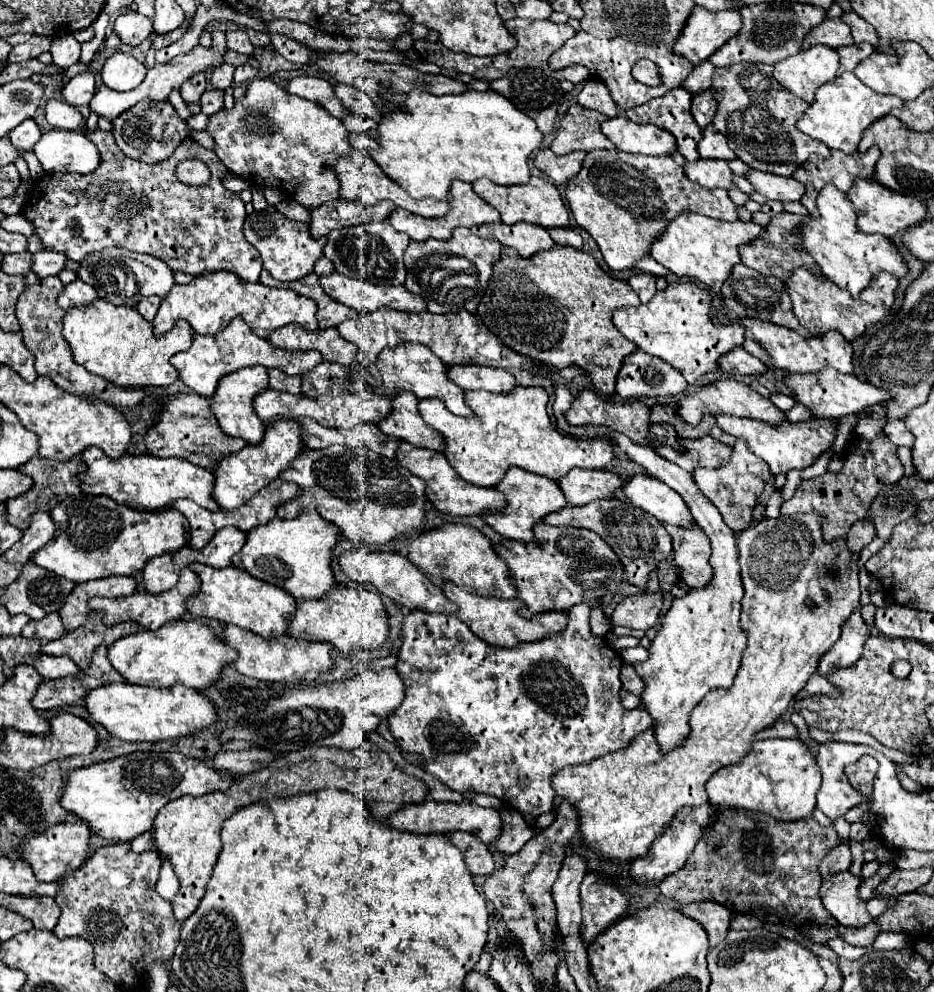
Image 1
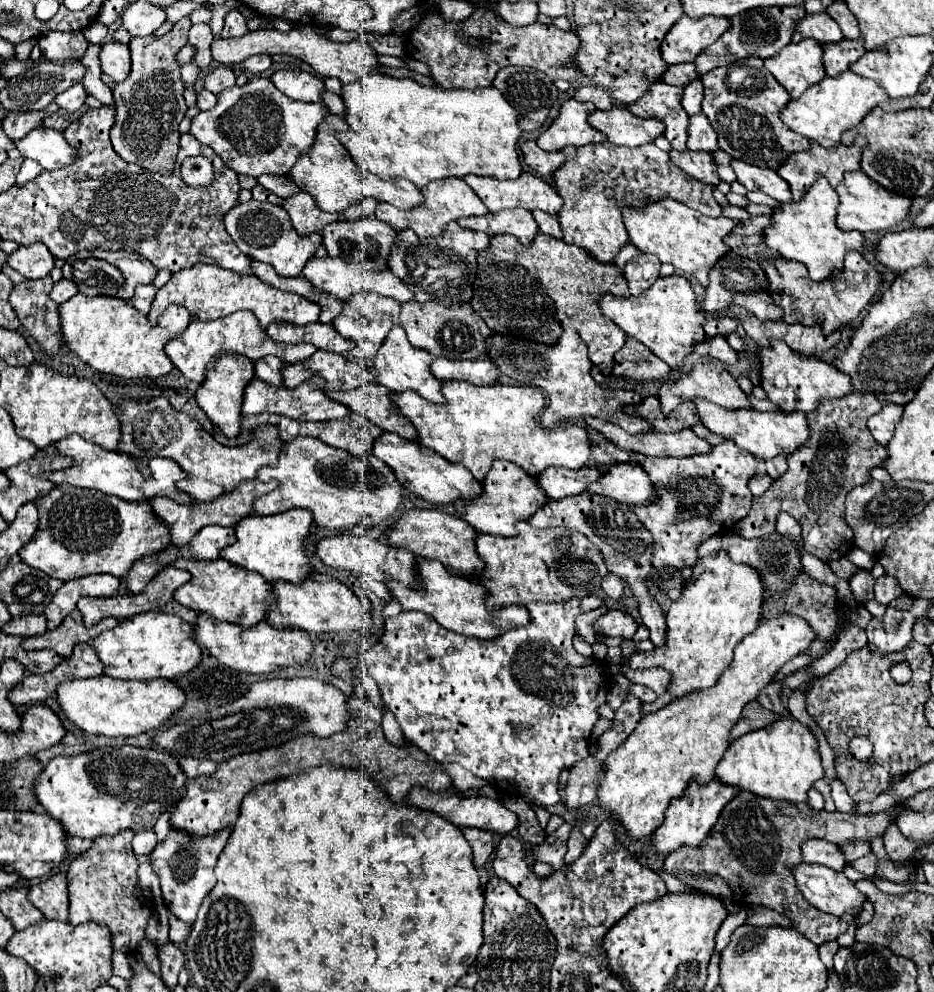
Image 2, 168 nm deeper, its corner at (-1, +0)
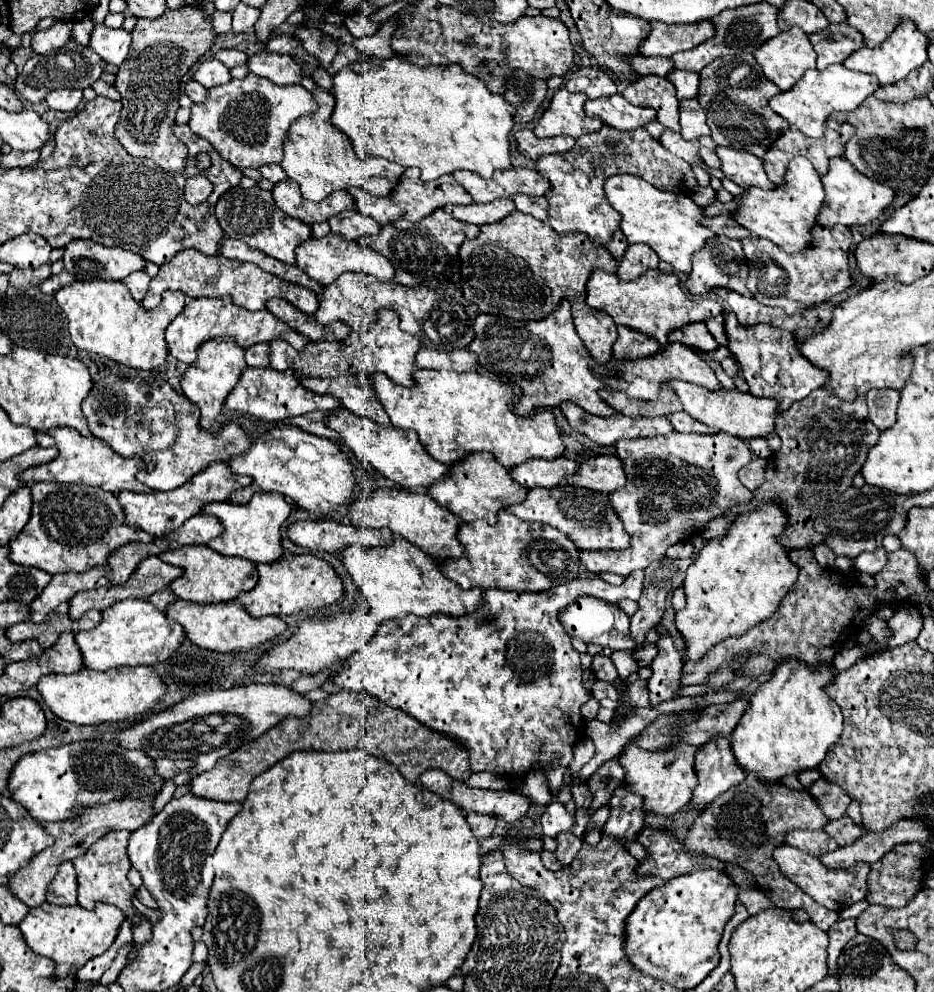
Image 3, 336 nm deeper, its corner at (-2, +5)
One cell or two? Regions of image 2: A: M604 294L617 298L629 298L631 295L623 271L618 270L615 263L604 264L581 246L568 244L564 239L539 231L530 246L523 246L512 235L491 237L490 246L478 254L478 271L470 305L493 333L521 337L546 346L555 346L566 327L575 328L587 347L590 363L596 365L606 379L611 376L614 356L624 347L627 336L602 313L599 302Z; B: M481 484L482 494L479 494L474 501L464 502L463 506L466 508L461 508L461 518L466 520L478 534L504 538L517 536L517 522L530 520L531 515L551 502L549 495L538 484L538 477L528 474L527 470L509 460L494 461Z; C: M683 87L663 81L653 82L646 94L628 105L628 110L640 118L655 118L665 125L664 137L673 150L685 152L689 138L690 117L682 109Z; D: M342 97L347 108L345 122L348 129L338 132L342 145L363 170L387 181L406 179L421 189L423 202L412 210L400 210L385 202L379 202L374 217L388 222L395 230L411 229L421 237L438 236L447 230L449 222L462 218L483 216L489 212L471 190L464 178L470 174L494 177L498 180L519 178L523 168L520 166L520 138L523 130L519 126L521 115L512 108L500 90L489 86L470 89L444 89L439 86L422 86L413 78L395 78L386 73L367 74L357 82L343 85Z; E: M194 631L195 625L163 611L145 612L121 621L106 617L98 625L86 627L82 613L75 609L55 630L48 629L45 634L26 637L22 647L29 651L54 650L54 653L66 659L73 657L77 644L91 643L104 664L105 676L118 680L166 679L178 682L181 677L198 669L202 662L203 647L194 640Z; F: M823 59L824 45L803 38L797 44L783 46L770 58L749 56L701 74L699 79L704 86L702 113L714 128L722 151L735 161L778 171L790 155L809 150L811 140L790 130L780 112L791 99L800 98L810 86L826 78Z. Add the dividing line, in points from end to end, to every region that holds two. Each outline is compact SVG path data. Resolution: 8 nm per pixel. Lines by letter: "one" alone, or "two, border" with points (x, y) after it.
A: one
B: one
C: one
D: two, border (463, 179), (455, 176), (433, 179), (420, 188)
E: two, border (119, 621), (114, 627), (102, 631), (90, 642)
F: two, border (764, 59), (763, 65), (765, 68), (791, 98)

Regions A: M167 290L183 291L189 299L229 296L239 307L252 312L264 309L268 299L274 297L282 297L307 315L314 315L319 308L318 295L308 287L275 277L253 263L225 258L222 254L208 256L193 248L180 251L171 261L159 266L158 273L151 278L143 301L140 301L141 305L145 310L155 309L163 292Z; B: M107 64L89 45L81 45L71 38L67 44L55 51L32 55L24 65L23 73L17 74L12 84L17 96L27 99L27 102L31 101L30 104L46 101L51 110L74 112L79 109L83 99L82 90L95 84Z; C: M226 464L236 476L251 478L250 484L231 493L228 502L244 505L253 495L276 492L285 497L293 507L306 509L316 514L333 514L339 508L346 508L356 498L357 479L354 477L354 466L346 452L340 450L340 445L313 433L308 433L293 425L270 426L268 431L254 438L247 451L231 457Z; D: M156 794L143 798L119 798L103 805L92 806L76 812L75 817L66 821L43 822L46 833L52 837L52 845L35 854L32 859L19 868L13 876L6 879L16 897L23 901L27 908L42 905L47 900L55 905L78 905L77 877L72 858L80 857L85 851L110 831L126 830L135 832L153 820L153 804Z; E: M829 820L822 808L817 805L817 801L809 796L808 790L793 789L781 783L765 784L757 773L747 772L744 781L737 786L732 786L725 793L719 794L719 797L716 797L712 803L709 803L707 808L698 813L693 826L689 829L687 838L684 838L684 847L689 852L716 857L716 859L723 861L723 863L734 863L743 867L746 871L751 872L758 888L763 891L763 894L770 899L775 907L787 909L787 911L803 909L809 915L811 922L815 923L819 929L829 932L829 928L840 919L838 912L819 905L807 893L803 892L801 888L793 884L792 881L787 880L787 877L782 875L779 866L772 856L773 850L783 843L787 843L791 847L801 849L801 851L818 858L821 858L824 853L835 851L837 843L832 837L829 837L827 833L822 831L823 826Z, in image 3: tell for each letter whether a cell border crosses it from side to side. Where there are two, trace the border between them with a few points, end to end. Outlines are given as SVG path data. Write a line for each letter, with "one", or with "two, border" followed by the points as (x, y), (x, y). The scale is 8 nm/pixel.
A: one
B: two, border (81, 90), (69, 87), (55, 88), (44, 97), (45, 100)
C: one
D: two, border (71, 860), (65, 860), (56, 869), (46, 889), (46, 899)
E: two, border (821, 830), (791, 828), (783, 837), (786, 842)

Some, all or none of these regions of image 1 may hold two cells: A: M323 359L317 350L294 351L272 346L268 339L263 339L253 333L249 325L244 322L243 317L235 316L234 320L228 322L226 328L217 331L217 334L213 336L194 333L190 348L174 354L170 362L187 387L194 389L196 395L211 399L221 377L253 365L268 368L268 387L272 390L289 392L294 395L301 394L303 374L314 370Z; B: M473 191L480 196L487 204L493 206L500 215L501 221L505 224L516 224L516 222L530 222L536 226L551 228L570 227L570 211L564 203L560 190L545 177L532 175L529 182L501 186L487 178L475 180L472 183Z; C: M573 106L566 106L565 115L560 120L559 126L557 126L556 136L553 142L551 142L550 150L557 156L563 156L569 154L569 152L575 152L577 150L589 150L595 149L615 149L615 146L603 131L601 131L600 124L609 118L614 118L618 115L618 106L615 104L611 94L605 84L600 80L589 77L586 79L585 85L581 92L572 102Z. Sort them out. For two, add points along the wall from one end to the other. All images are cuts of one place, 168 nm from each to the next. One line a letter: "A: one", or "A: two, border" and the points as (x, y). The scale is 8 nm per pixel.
A: two, border (268, 368), (270, 366), (277, 367), (285, 373), (291, 375), (298, 374), (301, 377)
B: one
C: two, border (573, 101), (585, 107), (596, 109), (606, 116)

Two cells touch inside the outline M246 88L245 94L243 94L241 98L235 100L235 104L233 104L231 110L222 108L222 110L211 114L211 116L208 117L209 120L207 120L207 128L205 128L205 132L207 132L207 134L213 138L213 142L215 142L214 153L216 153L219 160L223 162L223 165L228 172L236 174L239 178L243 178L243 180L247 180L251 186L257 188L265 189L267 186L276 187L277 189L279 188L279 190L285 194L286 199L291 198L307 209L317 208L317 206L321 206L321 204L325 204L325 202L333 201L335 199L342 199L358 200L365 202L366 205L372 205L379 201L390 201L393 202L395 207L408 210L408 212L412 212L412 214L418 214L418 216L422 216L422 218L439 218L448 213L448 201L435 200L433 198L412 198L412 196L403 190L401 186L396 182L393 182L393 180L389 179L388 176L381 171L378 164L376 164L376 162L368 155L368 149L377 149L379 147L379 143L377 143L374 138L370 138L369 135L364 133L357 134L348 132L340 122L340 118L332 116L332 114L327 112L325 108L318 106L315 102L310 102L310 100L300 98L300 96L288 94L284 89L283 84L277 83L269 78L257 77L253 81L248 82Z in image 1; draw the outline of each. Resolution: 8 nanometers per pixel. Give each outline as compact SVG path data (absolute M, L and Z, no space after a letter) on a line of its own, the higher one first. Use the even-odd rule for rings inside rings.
M257 77L253 81L248 82L246 88L245 94L243 94L241 98L235 100L235 104L233 104L231 110L222 108L222 110L211 114L211 116L208 117L209 120L207 120L207 128L205 128L205 132L207 132L207 134L213 138L213 142L215 142L214 153L216 153L219 160L223 162L226 170L236 174L239 178L243 178L243 180L247 180L251 186L261 189L265 189L267 186L276 187L277 189L279 188L279 190L285 194L286 199L291 198L307 209L317 208L317 206L321 206L321 204L325 204L325 202L340 199L340 185L339 179L337 179L337 174L335 174L335 161L341 156L350 154L352 150L348 139L350 132L343 127L340 118L332 116L332 114L327 112L325 108L318 106L315 102L310 102L310 100L300 98L300 96L288 94L284 89L283 84L277 83L269 78Z
M349 133L349 144L351 144L351 153L341 156L335 161L335 174L339 179L339 195L342 200L358 200L365 202L366 205L372 205L379 201L390 201L398 208L403 208L418 214L422 218L439 218L449 211L448 201L435 200L433 198L412 198L401 186L389 179L381 171L378 164L369 157L368 149L377 149L379 143L367 134Z

